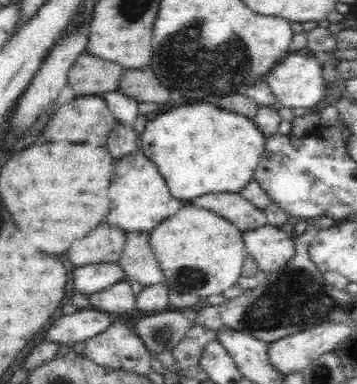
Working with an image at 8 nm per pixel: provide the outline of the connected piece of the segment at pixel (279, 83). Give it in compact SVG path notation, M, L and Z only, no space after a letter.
M289 53L265 75L265 83L283 107L309 108L321 102L327 87L322 61L312 53Z

